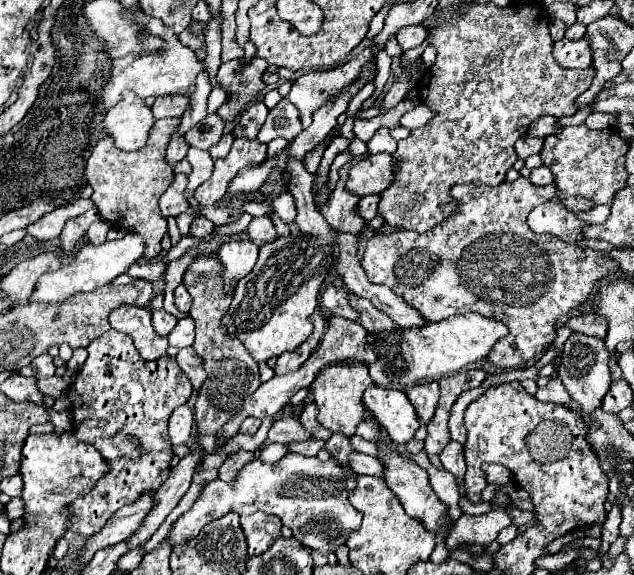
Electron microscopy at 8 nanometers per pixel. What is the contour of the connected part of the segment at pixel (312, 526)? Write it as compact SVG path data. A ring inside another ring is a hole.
M335 434L335 440L327 440L327 450L333 460L321 462L317 456L307 458L301 454L287 454L277 464L263 464L259 458L253 458L239 470L233 482L223 482L219 478L209 482L193 508L171 526L165 542L171 542L171 546L183 544L195 538L205 524L225 516L227 512L249 516L259 510L279 516L281 522L293 530L293 538L303 546L315 548L321 554L327 554L329 550L335 552L335 548L347 540L347 534L361 526L361 514L349 504L349 492L355 488L355 480L341 468L347 466L347 454L353 450L349 438Z

